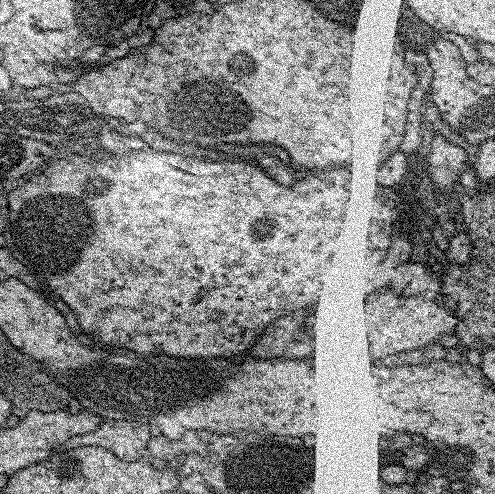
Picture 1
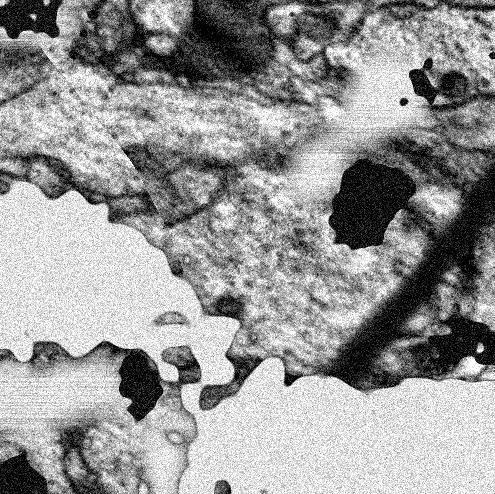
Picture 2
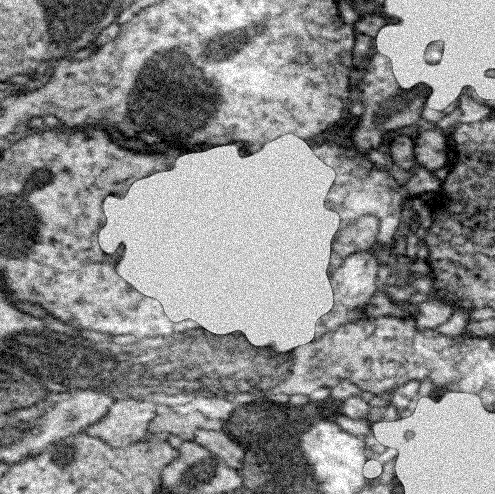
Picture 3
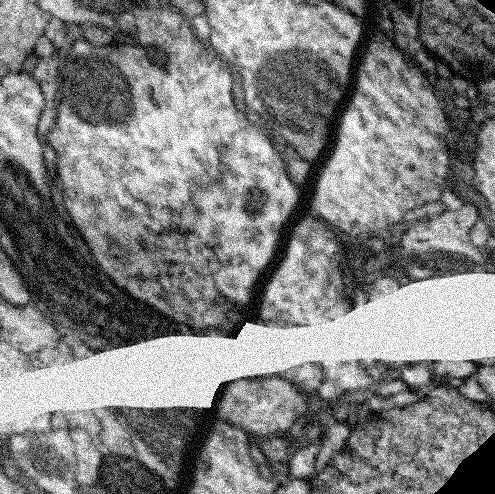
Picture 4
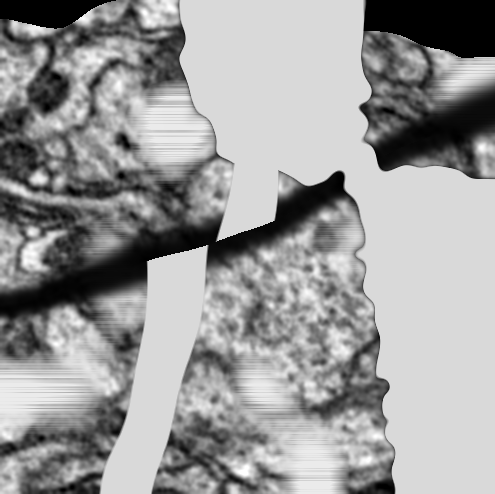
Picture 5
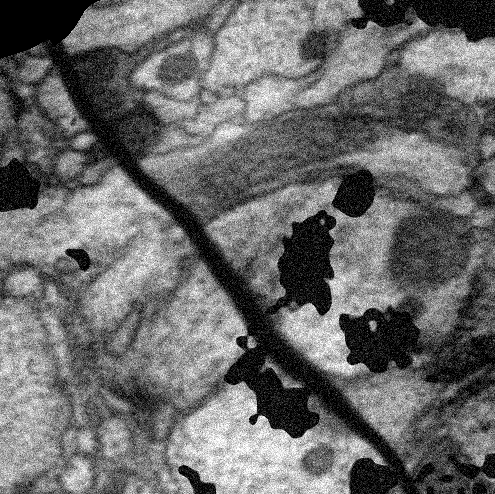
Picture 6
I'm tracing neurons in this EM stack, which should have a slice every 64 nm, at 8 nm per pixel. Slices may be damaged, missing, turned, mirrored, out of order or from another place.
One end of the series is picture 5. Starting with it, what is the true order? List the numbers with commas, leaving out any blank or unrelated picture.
5, 2, 1, 6, 4, 3

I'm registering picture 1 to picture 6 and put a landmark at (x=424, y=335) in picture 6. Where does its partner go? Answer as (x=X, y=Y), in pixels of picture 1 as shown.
(x=88, y=159)

